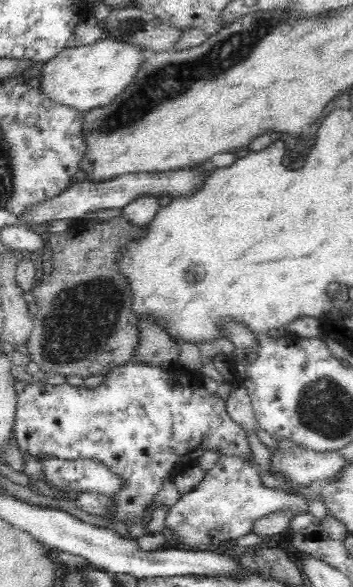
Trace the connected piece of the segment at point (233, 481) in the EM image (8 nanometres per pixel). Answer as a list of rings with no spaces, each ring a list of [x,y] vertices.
[[[254,453],[244,456],[220,454],[214,466],[204,472],[202,482],[169,508],[165,524],[166,528],[172,530],[172,544],[176,547],[216,551],[220,544],[250,534],[257,520],[275,510],[292,507],[298,514],[309,512],[307,500],[299,494],[264,486],[260,471]]]

